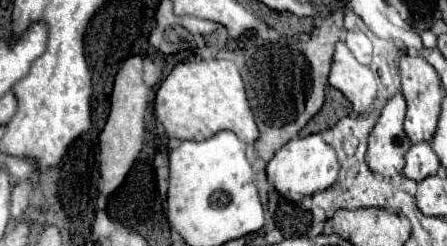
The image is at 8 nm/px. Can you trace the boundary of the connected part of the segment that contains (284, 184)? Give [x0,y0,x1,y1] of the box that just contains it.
[267,132,339,202]

